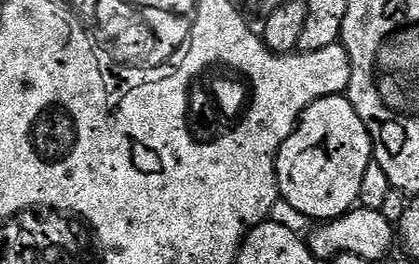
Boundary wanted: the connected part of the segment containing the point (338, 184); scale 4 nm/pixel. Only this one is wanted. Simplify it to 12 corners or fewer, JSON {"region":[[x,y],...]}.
{"region":[[347,95],[303,112],[276,155],[283,203],[357,207],[372,139]]}

